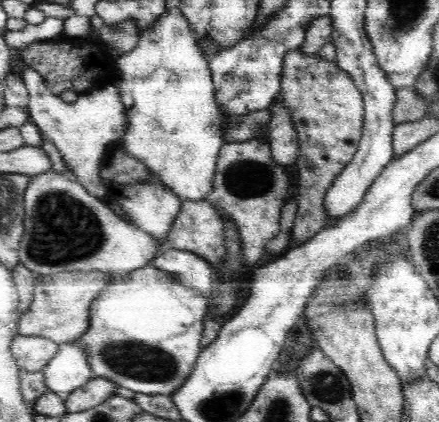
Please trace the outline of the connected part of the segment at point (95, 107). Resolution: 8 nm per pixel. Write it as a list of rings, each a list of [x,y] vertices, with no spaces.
[[[27,64],[18,68],[28,94],[28,112],[30,119],[38,125],[40,132],[51,141],[63,157],[69,168],[70,176],[87,189],[90,195],[102,198],[108,189],[100,177],[100,167],[107,154],[107,147],[116,142],[129,127],[127,108],[115,84],[105,84],[79,94],[75,103],[65,103],[58,95],[51,93],[43,81],[42,75]]]

